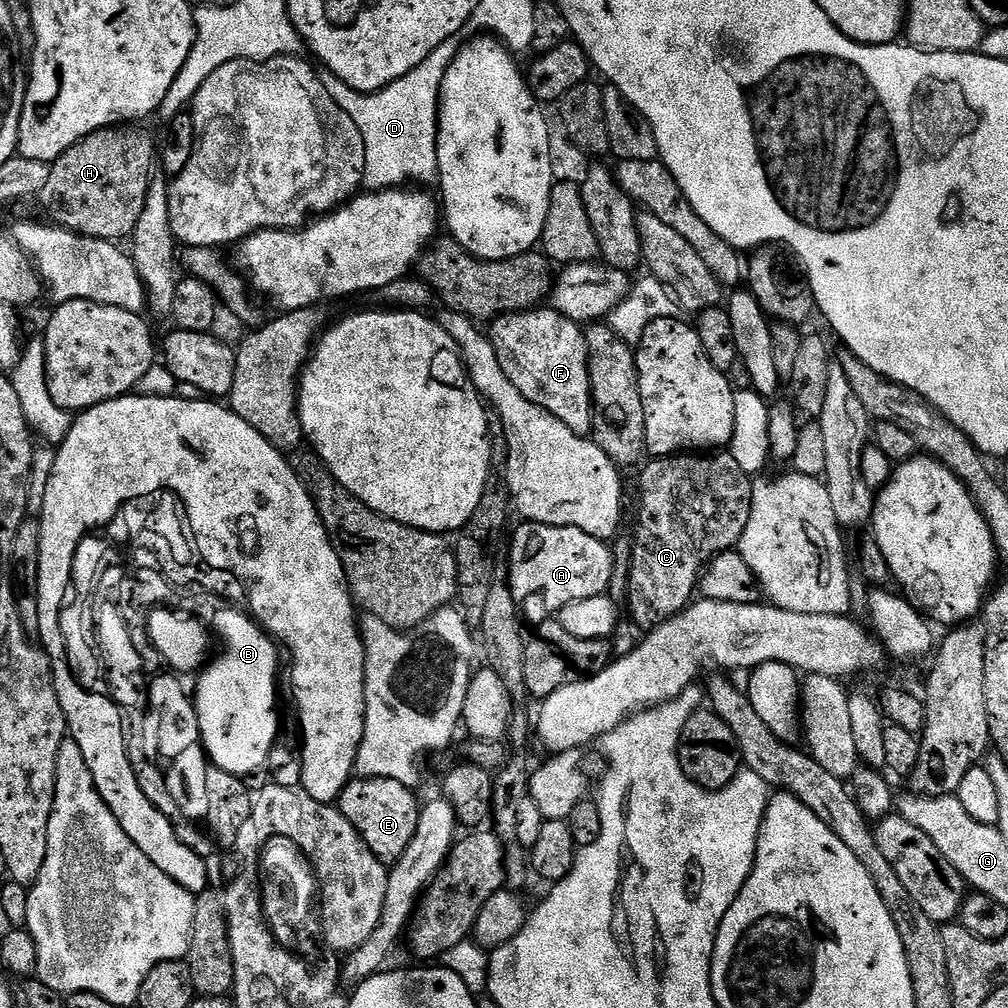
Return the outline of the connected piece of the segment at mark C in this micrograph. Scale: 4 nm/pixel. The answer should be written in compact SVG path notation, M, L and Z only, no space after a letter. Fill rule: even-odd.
M696 460L693 464L672 464L676 462L652 462L652 465L644 472L644 477L640 480L640 517L636 520L636 537L630 540L631 547L631 563L628 569L628 583L631 591L640 595L640 600L648 608L653 608L656 612L661 612L661 617L671 618L687 609L693 603L692 595L695 597L698 592L700 577L705 571L707 565L713 563L717 558L723 557L725 554L739 545L744 531L750 522L750 514L752 513L752 489L753 481L748 479L739 468L735 466L727 466L723 468L720 464L715 464L712 460Z

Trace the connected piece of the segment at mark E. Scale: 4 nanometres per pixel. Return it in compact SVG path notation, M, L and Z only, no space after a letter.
M375 778L361 779L361 784L357 782L349 783L344 789L338 801L339 815L345 816L356 828L358 834L366 842L366 846L374 855L386 866L395 866L405 859L408 847L412 843L417 843L420 831L420 817L422 815L421 805L416 805L413 789L405 788L402 784L395 784L393 780L378 780Z

